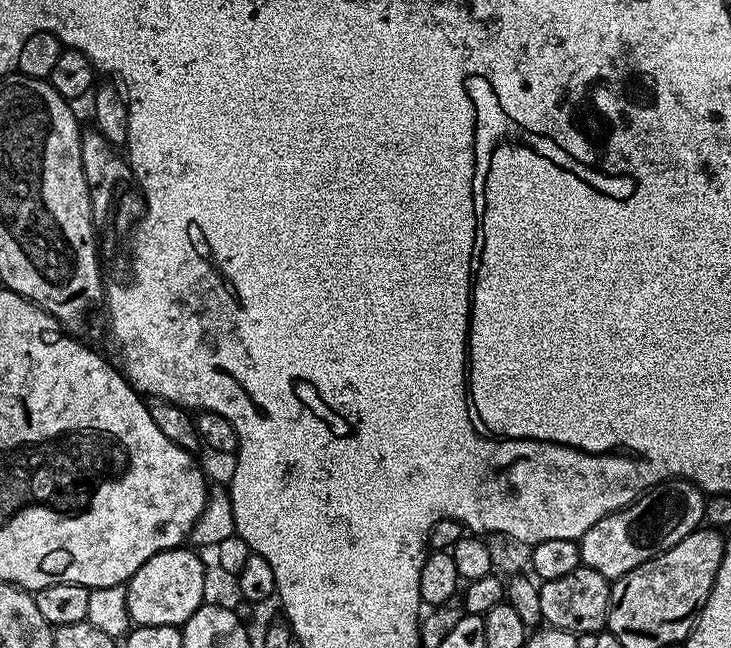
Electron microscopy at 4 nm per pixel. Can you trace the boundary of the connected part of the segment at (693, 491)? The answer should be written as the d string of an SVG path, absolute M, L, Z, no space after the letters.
M673 478L647 489L633 504L627 504L625 508L619 508L617 512L594 522L594 526L580 536L581 565L602 574L610 582L629 576L647 560L653 560L655 556L678 546L686 534L705 523L705 499L706 493L689 480Z

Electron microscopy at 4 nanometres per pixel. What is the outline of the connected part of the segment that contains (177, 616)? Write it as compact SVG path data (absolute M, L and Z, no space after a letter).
M191 547L167 548L154 554L127 582L124 597L129 621L136 626L183 626L204 603L203 572L199 554Z

